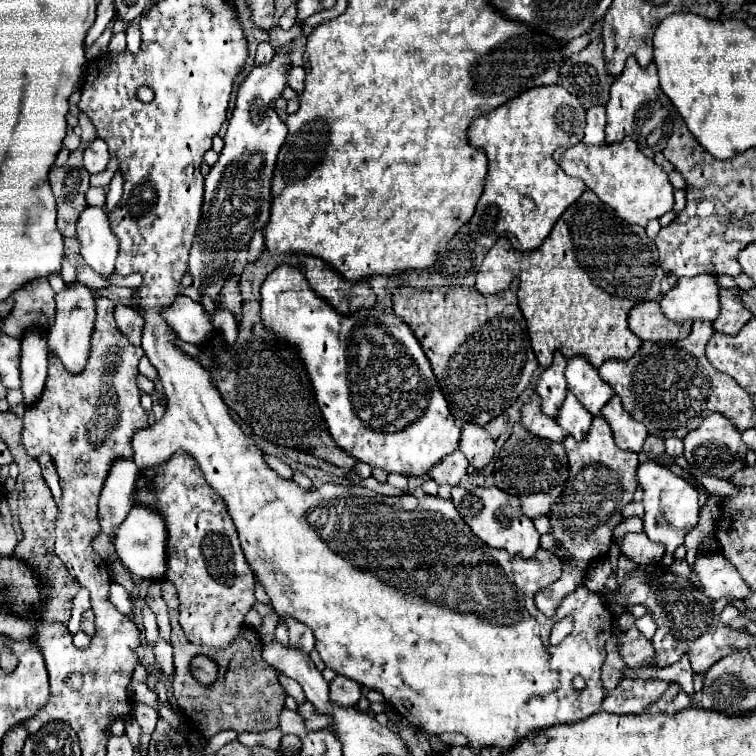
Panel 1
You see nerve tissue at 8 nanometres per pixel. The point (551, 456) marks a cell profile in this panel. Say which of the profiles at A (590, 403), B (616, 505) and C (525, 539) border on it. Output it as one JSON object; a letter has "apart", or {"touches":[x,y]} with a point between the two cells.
{"A":"apart","B":{"touches":[566,478]},"C":{"touches":[515,496]}}

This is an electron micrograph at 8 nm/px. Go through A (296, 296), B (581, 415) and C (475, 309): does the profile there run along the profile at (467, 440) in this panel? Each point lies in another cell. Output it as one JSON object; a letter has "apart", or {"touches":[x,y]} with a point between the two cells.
{"A":{"touches":[459,437]},"B":"apart","C":{"touches":[472,423]}}

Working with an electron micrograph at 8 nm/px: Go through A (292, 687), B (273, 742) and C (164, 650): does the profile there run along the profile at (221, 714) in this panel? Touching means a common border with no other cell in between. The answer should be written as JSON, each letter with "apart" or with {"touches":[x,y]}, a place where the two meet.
{"A":{"touches":[281,685]},"B":{"touches":[258,732]},"C":{"touches":[172,658]}}

